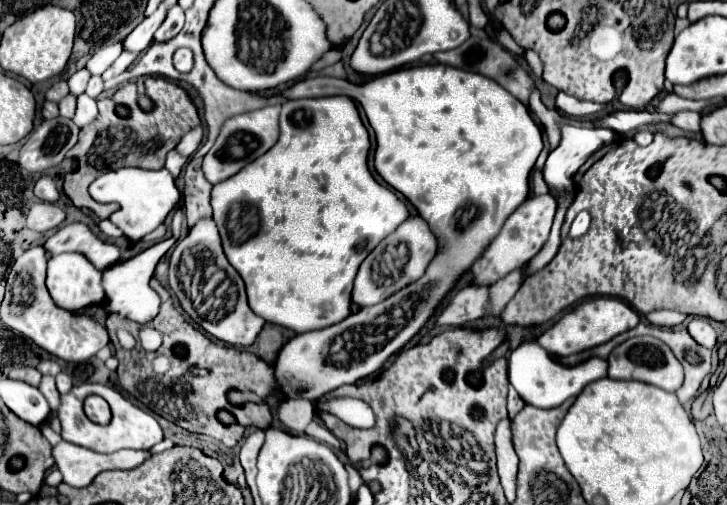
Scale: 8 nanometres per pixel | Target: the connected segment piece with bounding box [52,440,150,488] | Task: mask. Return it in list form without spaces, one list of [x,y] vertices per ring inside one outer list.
[[[60,442],[52,448],[56,468],[62,472],[64,482],[74,488],[88,486],[104,470],[132,470],[138,468],[148,456],[148,450],[118,450],[114,454],[98,454],[88,448]]]

